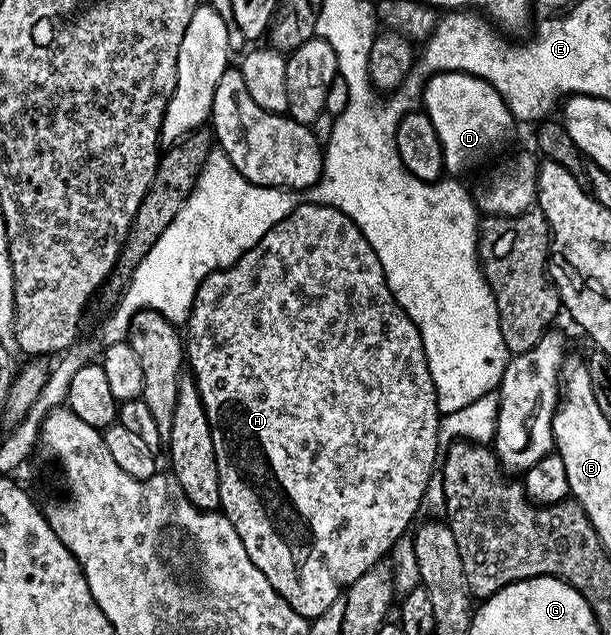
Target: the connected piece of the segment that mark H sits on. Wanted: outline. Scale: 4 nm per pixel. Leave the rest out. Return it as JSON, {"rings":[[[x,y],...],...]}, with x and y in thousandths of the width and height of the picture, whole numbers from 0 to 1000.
{"rings":[[[511,318],[488,320],[486,329],[470,343],[463,343],[463,350],[457,350],[442,365],[432,367],[426,381],[411,395],[396,400],[373,422],[363,422],[345,430],[322,452],[322,466],[316,472],[316,487],[309,491],[306,506],[308,517],[306,573],[311,581],[316,578],[313,591],[322,602],[322,613],[329,616],[329,631],[336,641],[336,655],[342,661],[342,676],[349,691],[349,713],[355,723],[355,745],[358,746],[360,805],[378,822],[378,828],[385,828],[385,841],[391,841],[391,854],[398,854],[398,866],[404,866],[411,885],[417,885],[417,891],[424,891],[424,898],[430,898],[437,917],[444,917],[444,923],[471,948],[476,961],[483,961],[501,973],[527,970],[542,954],[542,948],[548,948],[548,942],[555,942],[560,932],[576,923],[596,901],[607,898],[607,891],[625,887],[642,871],[643,865],[656,855],[660,846],[671,836],[673,827],[669,828],[669,824],[681,816],[682,805],[689,800],[689,786],[697,786],[704,756],[710,754],[712,732],[718,724],[715,616],[702,587],[702,572],[696,562],[696,546],[689,537],[686,520],[676,512],[674,501],[660,490],[656,480],[643,468],[637,446],[630,441],[627,419],[620,413],[614,394],[601,381],[601,375],[594,375],[588,356],[581,356],[581,350],[574,350],[574,343],[568,343],[568,337],[561,337],[534,321],[516,321]]]}

